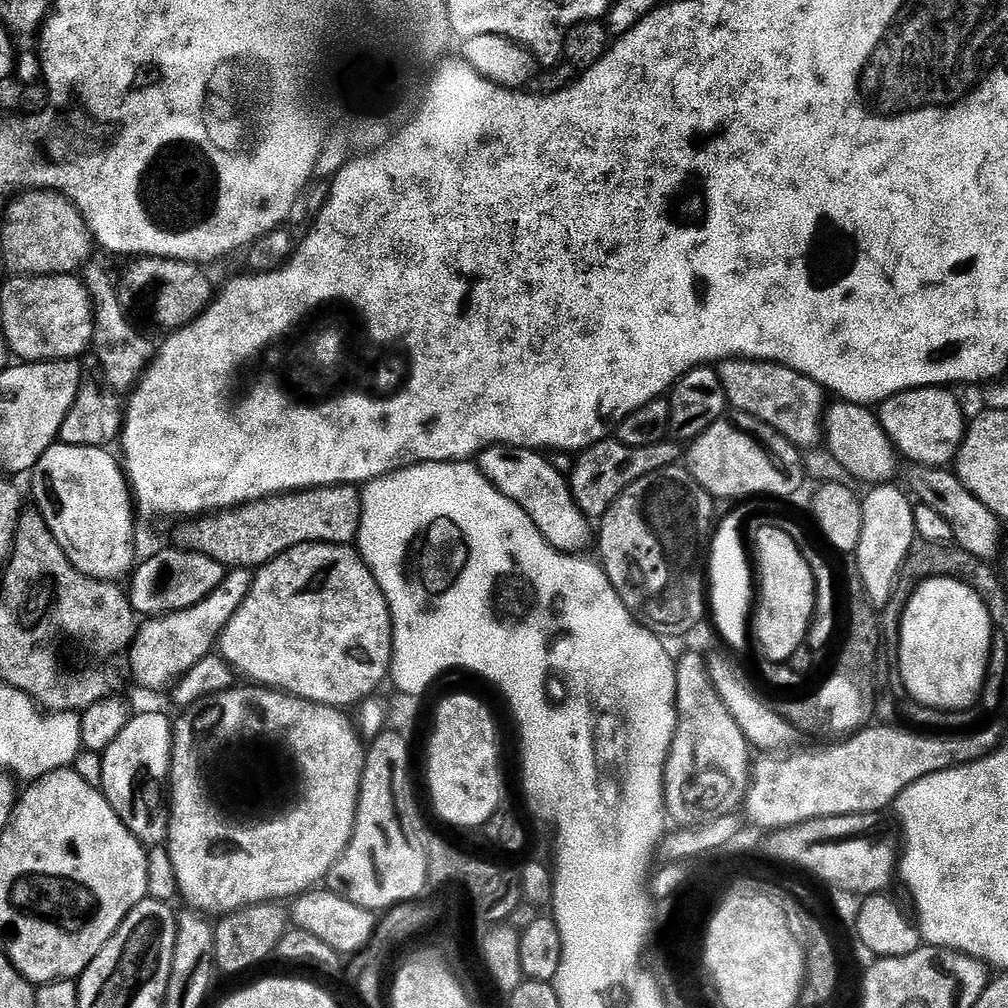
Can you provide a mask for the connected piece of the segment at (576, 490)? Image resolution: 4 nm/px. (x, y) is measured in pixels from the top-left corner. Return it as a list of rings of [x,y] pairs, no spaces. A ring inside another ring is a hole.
[[[615,438],[600,440],[590,448],[583,449],[575,457],[576,465],[570,472],[572,497],[580,511],[589,518],[603,517],[609,506],[616,501],[618,494],[638,478],[663,473],[676,460],[676,448],[665,438],[646,446],[626,446]],[[596,516],[596,517],[595,517]]]

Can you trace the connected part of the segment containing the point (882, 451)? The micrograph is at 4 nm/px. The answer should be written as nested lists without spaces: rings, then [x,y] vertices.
[[[836,402],[824,416],[824,440],[830,454],[842,464],[849,477],[868,482],[888,482],[893,479],[898,453],[879,419],[867,407],[849,402]]]

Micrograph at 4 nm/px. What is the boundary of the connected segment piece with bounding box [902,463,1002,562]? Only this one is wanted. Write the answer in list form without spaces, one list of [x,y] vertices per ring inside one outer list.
[[[909,463],[907,467],[902,484],[909,497],[930,506],[930,510],[938,510],[938,514],[942,514],[942,518],[950,522],[955,547],[962,551],[969,551],[970,554],[987,562],[991,561],[996,546],[996,534],[999,526],[1002,526],[995,514],[967,492],[964,484],[951,471],[941,470],[936,466],[913,463]]]

